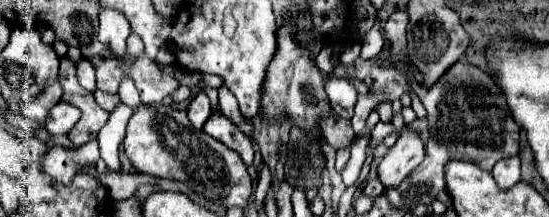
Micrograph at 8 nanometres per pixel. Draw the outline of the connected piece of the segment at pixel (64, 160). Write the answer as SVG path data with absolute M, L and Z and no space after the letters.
M88 141L80 147L64 147L64 145L52 145L46 149L44 159L40 161L40 167L44 173L48 173L52 179L70 185L76 175L82 175L84 167L96 165L100 159L100 147L96 141Z

